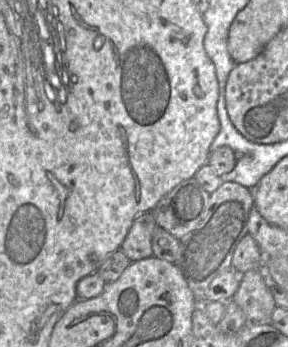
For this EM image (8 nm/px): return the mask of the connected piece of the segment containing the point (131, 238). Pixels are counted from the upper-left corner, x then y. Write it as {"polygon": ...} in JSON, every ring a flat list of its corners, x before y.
{"polygon":[[152,212,137,216,119,249,131,262,151,257,153,232,156,227]]}

